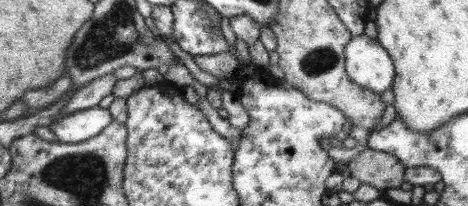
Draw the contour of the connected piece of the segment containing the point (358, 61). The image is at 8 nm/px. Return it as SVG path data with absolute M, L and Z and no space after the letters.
M365 34L351 37L344 45L345 72L352 83L373 93L381 94L391 89L394 68L388 52Z

